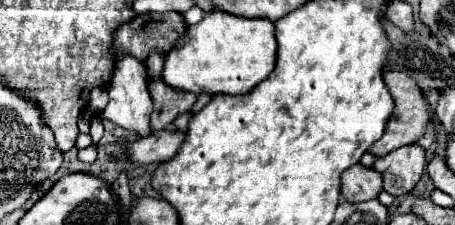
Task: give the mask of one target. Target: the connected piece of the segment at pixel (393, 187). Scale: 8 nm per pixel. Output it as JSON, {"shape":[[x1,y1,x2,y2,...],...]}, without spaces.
{"shape":[[406,145,388,153,386,157,378,157,372,167,382,175,384,191,400,197,410,193,422,177,426,153,420,145]]}

